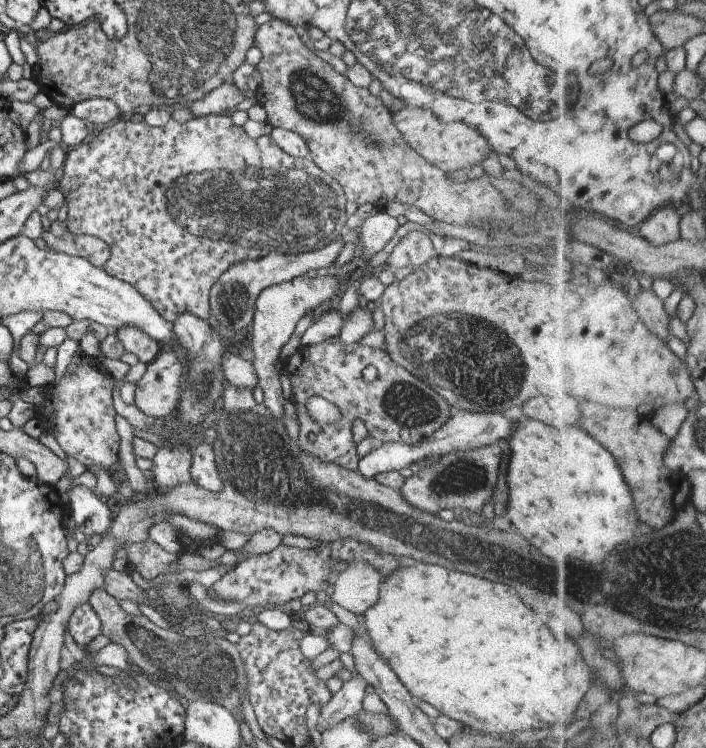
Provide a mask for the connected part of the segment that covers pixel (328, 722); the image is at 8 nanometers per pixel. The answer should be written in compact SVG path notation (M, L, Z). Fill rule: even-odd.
M359 675L351 677L348 682L344 683L340 691L333 694L332 700L321 706L319 729L324 731L361 712L363 710L362 702L369 684L370 682L366 678Z

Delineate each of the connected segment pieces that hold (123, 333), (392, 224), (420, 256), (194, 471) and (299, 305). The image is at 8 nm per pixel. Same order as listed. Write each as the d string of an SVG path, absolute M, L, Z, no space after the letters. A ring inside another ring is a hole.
M124 326L124 328L120 328L115 332L118 340L122 342L125 352L136 354L139 362L148 365L158 357L158 352L160 352L158 342L148 337L148 334L142 332L140 328Z
M378 210L377 214L370 216L362 224L360 233L359 242L364 250L364 260L369 261L372 256L378 254L394 238L398 228L397 220L383 210Z
M411 230L392 250L384 267L390 268L392 272L398 268L418 267L429 262L434 256L436 253L428 234Z
M199 441L194 445L192 454L193 458L189 469L191 479L201 488L220 492L223 489L223 483L218 476L214 449L210 441Z
M302 275L262 290L254 302L249 334L252 337L252 364L258 376L258 395L265 403L266 410L280 422L284 418L286 400L282 394L281 373L276 371L275 365L280 360L281 350L294 334L296 324L307 313L313 312L317 307L323 309L336 300L338 288L342 283L339 278L319 275L317 278L308 278Z

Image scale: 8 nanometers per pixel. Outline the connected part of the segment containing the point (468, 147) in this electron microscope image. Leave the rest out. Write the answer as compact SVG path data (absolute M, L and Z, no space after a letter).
M406 106L400 112L394 115L396 128L400 130L400 134L404 136L404 140L408 142L408 146L418 152L422 158L426 158L427 162L446 170L448 174L453 175L456 170L464 170L470 166L481 164L492 151L486 138L474 130L470 124L466 122L440 122L434 112L424 110L424 108L411 108Z

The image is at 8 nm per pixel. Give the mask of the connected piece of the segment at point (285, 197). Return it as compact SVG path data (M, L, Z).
M212 114L202 118L180 123L173 119L160 128L148 126L144 120L134 123L129 117L121 117L114 126L103 126L96 139L90 144L82 144L74 148L65 159L63 169L59 173L58 190L64 194L68 208L66 221L67 231L74 238L82 235L94 236L106 242L110 248L110 258L103 267L107 274L118 278L138 290L147 302L150 302L163 318L171 324L180 314L196 314L198 318L209 320L210 290L220 276L234 264L249 260L260 260L268 254L299 254L328 246L341 237L346 231L346 198L341 186L332 177L327 176L315 166L311 158L289 156L274 142L272 136L262 136L257 140L249 138L244 128L236 126L229 114Z

